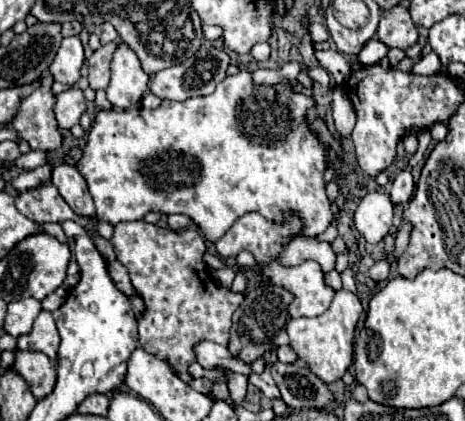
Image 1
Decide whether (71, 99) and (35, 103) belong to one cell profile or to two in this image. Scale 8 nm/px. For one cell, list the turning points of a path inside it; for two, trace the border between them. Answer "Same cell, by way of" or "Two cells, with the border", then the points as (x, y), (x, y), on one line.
Two cells, with the border (56, 96), (54, 114), (56, 117), (56, 122), (58, 123), (58, 128), (61, 130)

